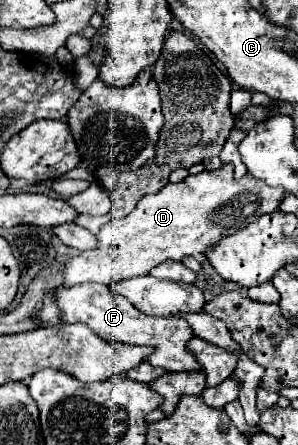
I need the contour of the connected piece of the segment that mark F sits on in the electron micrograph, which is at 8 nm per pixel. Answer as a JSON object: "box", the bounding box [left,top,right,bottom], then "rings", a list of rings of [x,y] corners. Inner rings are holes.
{"box":[57,283,199,371],"rings":[[[81,283],[77,287],[59,289],[57,303],[63,311],[63,323],[85,323],[97,335],[115,343],[131,343],[131,345],[151,345],[155,351],[147,357],[153,367],[163,367],[167,371],[189,371],[199,369],[193,359],[193,351],[187,349],[189,339],[193,339],[193,329],[185,323],[183,317],[149,317],[137,311],[125,297],[109,291],[107,285],[97,283]]]}

